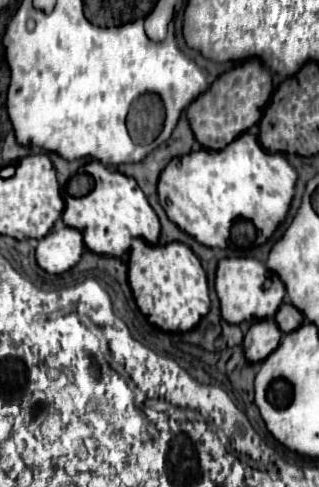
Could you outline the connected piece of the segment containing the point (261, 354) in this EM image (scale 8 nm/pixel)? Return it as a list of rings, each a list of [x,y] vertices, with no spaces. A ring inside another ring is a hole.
[[[263,319],[259,323],[253,323],[245,335],[245,357],[249,363],[261,363],[267,359],[275,347],[281,341],[281,331],[275,323],[275,319]]]

